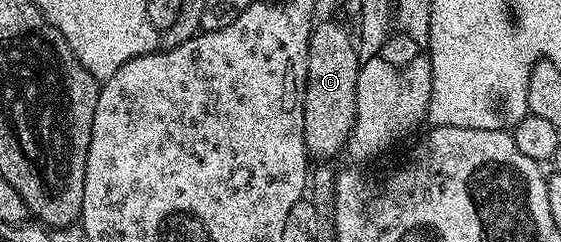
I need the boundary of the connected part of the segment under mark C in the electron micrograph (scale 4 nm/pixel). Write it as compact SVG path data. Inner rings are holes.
M334 19L315 22L310 29L308 77L304 105L304 141L307 152L318 161L342 155L356 121L356 77L358 49L355 40Z

